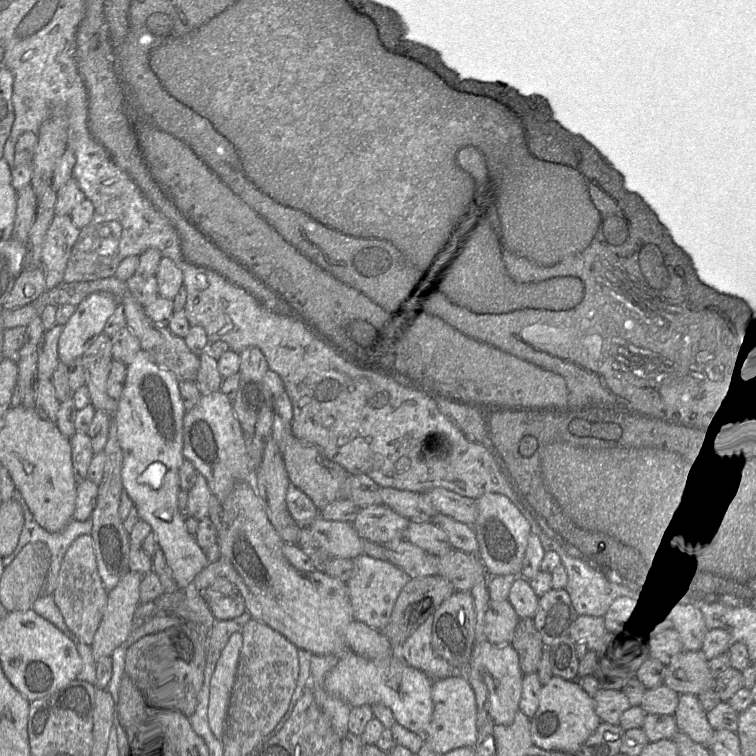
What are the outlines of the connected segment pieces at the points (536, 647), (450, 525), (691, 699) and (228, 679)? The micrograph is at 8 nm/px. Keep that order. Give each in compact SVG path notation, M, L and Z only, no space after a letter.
M532 619L519 620L510 644L518 654L523 673L536 673L546 647Z
M437 514L431 523L444 530L452 549L477 555L479 545L472 526L442 514Z
M680 694L673 717L678 731L687 735L693 742L709 747L714 730L705 713L695 695Z
M241 632L233 633L222 649L209 683L208 724L217 739L222 738L230 697L235 684L243 646Z

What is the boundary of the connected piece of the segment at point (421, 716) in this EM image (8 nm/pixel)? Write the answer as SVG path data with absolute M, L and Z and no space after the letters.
M352 652L340 656L336 666L324 679L325 690L331 696L351 707L383 704L392 711L395 722L424 736L434 709L432 683L433 680L428 675L406 665L403 660L390 657L388 662L378 662Z

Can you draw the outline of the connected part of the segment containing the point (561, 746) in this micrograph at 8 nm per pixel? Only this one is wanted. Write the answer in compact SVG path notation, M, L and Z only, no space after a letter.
M553 676L541 688L539 707L530 719L530 733L534 746L544 750L575 754L595 732L600 723L602 721L595 712L594 699L581 688L577 680L565 680L561 677Z

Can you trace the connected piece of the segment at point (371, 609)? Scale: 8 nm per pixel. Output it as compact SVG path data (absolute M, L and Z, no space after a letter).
M361 554L353 561L353 575L346 582L346 586L354 620L382 632L389 624L393 607L401 590L409 580L408 576L387 560L375 559Z

